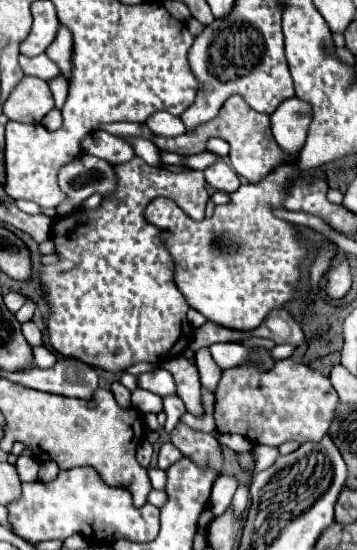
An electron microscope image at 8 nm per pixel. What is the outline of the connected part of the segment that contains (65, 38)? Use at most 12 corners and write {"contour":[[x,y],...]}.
{"contour":[[59,28],[47,56],[69,80],[73,36]]}

